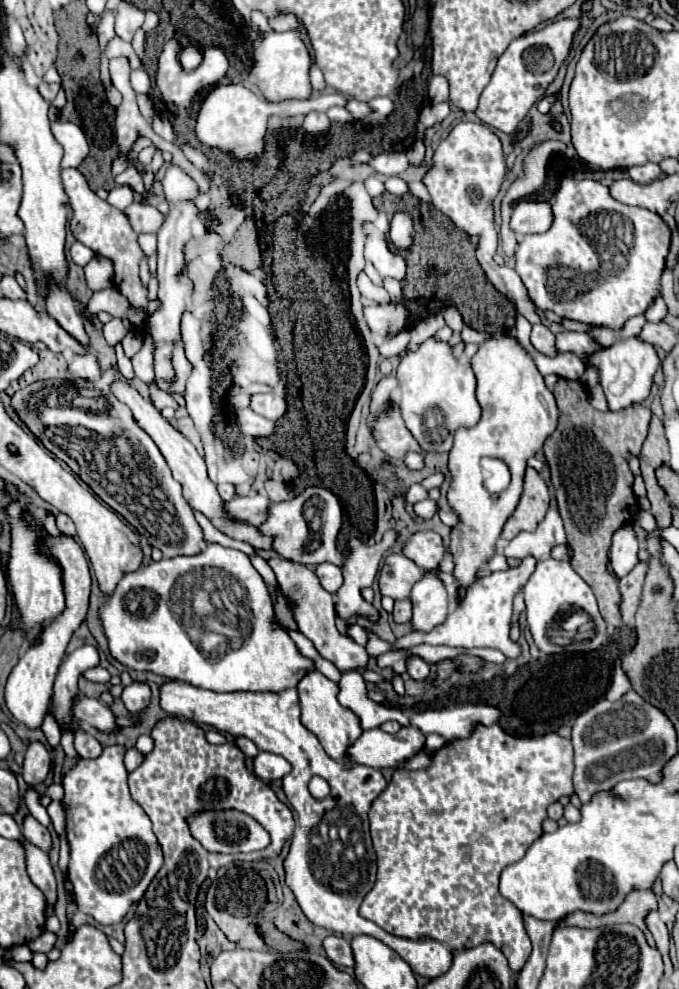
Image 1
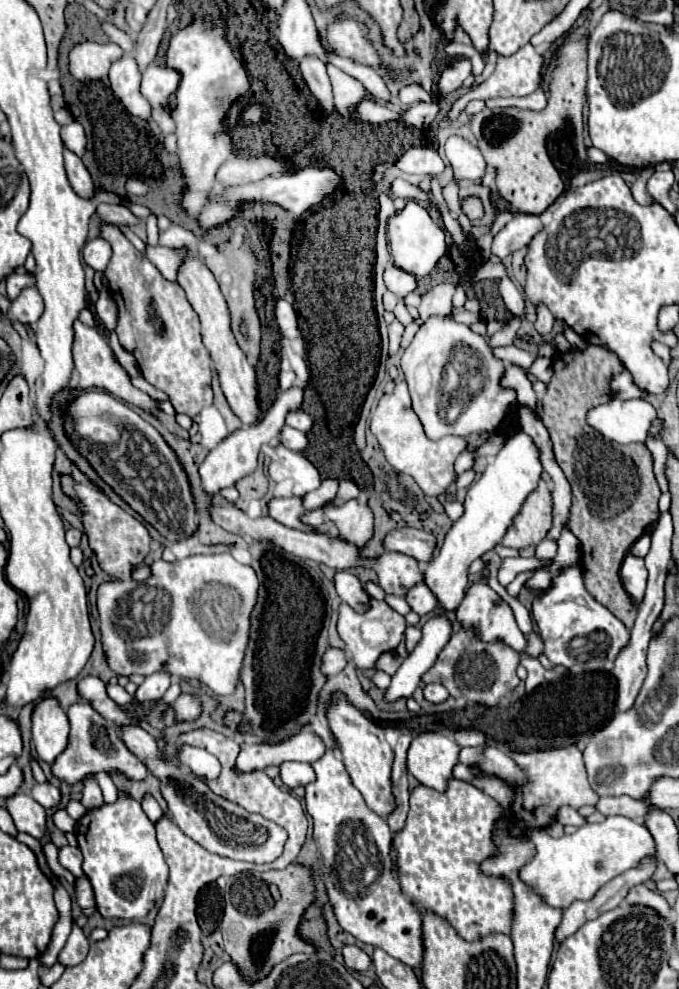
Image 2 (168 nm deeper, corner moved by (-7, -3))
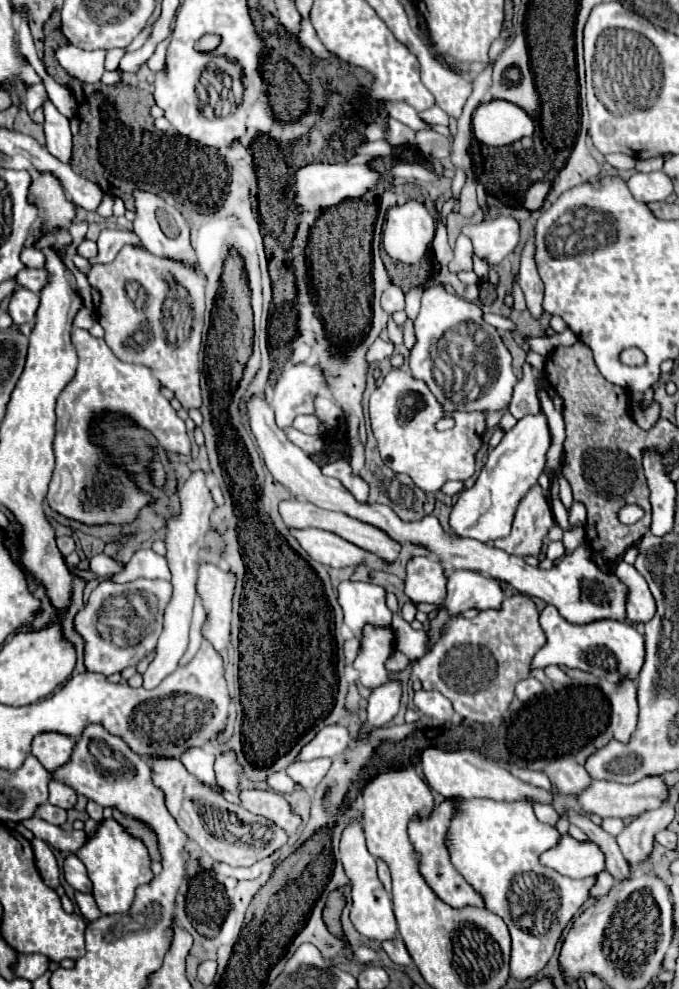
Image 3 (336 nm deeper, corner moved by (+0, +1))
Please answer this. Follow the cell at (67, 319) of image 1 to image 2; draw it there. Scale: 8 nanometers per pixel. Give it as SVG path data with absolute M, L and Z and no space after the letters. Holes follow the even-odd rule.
M76 319L74 329L76 329L76 341L74 341L74 345L72 345L72 355L74 355L76 371L78 371L78 375L80 375L76 387L78 387L78 389L100 387L100 389L106 389L108 393L112 393L112 395L116 395L116 397L120 397L120 399L126 399L128 403L134 403L134 405L138 405L138 407L142 407L142 409L154 413L154 409L156 409L154 401L152 401L144 391L132 387L128 373L116 363L116 359L114 359L114 355L112 355L112 351L110 351L110 347L108 347L108 343L102 339L102 335L100 335L94 327L86 327L86 325L84 325L82 321L78 321L78 319Z

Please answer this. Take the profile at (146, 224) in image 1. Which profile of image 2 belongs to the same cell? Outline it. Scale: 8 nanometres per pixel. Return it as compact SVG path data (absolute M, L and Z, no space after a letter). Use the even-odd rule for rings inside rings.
M100 205L96 209L96 215L102 219L102 221L108 221L108 223L124 223L128 227L136 225L140 219L124 205Z

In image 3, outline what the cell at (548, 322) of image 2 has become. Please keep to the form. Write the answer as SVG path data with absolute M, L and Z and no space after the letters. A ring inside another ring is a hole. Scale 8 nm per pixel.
M533 231L529 233L529 239L521 251L521 267L519 267L519 287L525 293L525 301L527 301L527 309L531 311L531 315L535 319L541 317L543 307L543 281L537 273L537 265L535 265L535 241L533 241Z

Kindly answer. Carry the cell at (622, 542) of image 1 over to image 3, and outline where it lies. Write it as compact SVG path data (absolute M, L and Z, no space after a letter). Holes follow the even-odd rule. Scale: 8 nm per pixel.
M617 561L613 567L615 575L629 587L629 599L627 599L627 619L631 623L647 623L653 619L653 613L657 611L653 595L645 583L645 579L637 573L637 569L625 561Z

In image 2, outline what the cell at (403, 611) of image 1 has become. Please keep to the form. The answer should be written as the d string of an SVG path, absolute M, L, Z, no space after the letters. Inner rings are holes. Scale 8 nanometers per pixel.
M424 583L412 587L408 591L408 595L406 595L406 601L408 601L410 609L414 613L418 613L420 617L426 615L426 613L430 613L436 607L436 597L430 593L430 589Z

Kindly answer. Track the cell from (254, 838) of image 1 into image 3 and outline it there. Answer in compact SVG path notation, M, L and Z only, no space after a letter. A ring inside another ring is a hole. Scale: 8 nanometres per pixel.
M151 759L151 769L153 781L159 789L163 789L167 807L179 827L213 859L231 867L251 867L257 861L273 855L287 843L287 833L283 829L279 829L265 817L253 815L247 809L229 803L211 787L205 787L201 781L187 773L179 759Z

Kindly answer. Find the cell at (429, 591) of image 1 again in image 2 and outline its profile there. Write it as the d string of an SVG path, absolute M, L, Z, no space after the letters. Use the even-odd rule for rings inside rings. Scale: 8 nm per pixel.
M520 431L498 451L498 455L486 465L482 477L470 487L464 501L464 515L452 525L438 557L428 563L424 571L424 583L428 589L432 589L442 611L454 611L460 605L468 587L470 563L500 543L524 499L536 487L540 473L542 465L538 459L538 449L532 445L532 439Z

